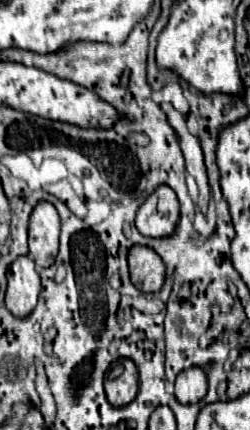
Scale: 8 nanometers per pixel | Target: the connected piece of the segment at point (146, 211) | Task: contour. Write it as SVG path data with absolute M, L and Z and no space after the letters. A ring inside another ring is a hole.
M159 186L137 212L137 230L149 238L171 236L179 220L179 200L169 186Z

